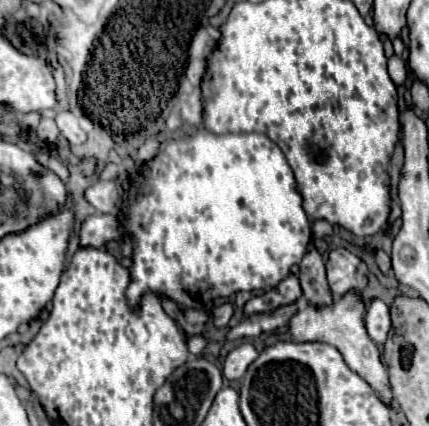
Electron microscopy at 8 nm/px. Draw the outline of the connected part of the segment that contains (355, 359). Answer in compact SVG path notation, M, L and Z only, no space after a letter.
M348 294L344 298L334 298L334 302L328 306L306 304L306 308L298 310L288 320L288 330L290 330L294 342L326 342L326 344L336 346L340 350L344 362L374 388L380 402L390 406L394 402L394 396L392 396L392 386L390 386L390 378L388 378L388 368L382 362L380 348L370 340L370 336L366 332L366 304L364 304L362 294L360 294L358 308L348 310L350 300L356 302L356 296Z

